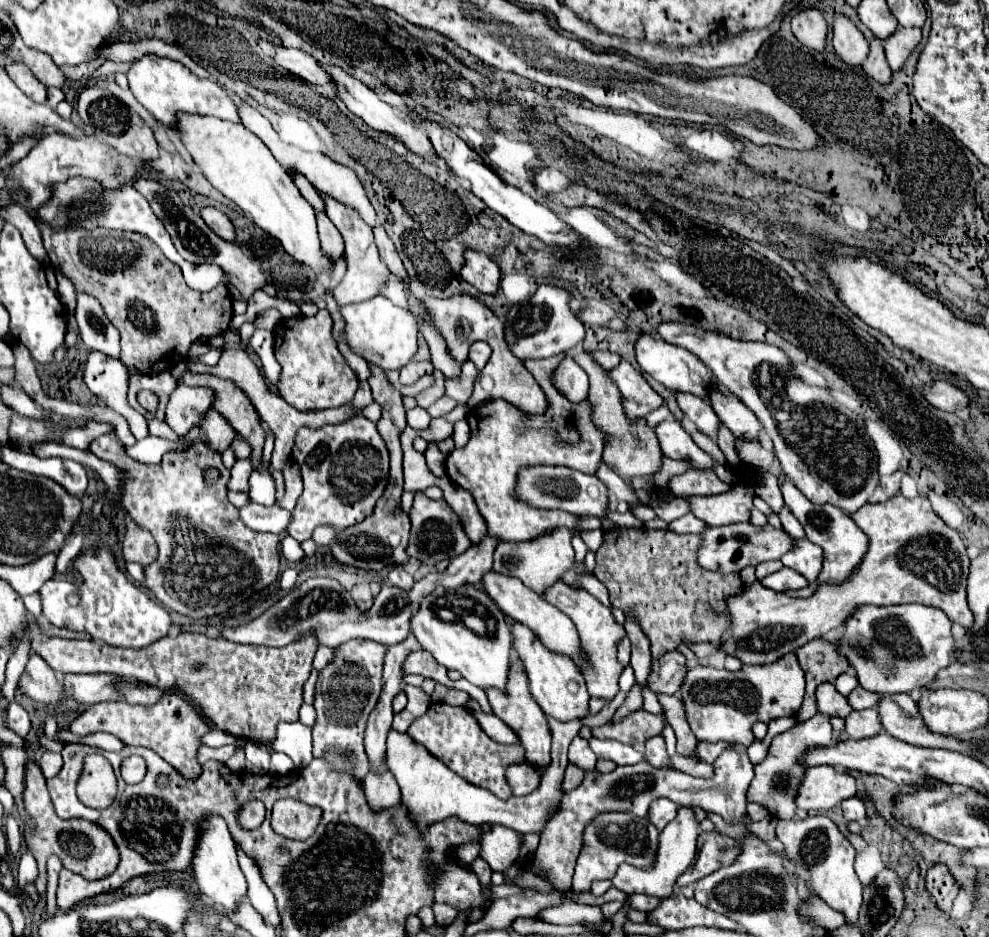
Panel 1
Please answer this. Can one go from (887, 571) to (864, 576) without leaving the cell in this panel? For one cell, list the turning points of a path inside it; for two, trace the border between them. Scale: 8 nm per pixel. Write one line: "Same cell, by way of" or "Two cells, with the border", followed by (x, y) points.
Same cell, by way of (875, 573)

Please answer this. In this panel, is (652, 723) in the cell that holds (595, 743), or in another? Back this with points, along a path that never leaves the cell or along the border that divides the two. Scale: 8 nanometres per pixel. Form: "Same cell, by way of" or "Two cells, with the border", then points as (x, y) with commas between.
Two cells, with the border (591, 736), (603, 739), (614, 739), (618, 742), (621, 742), (622, 744), (633, 746), (638, 752), (643, 753)

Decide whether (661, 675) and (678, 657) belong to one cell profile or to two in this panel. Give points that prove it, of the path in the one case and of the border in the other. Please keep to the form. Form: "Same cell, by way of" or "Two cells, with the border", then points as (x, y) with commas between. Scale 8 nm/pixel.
Same cell, by way of (672, 659)

